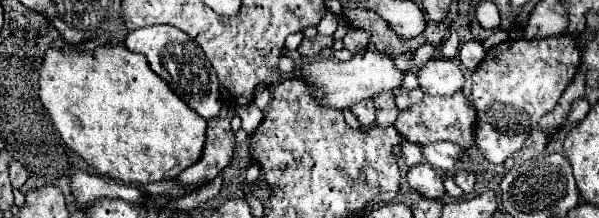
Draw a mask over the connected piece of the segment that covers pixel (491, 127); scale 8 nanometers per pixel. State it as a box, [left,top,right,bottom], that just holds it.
[472,36,580,164]

